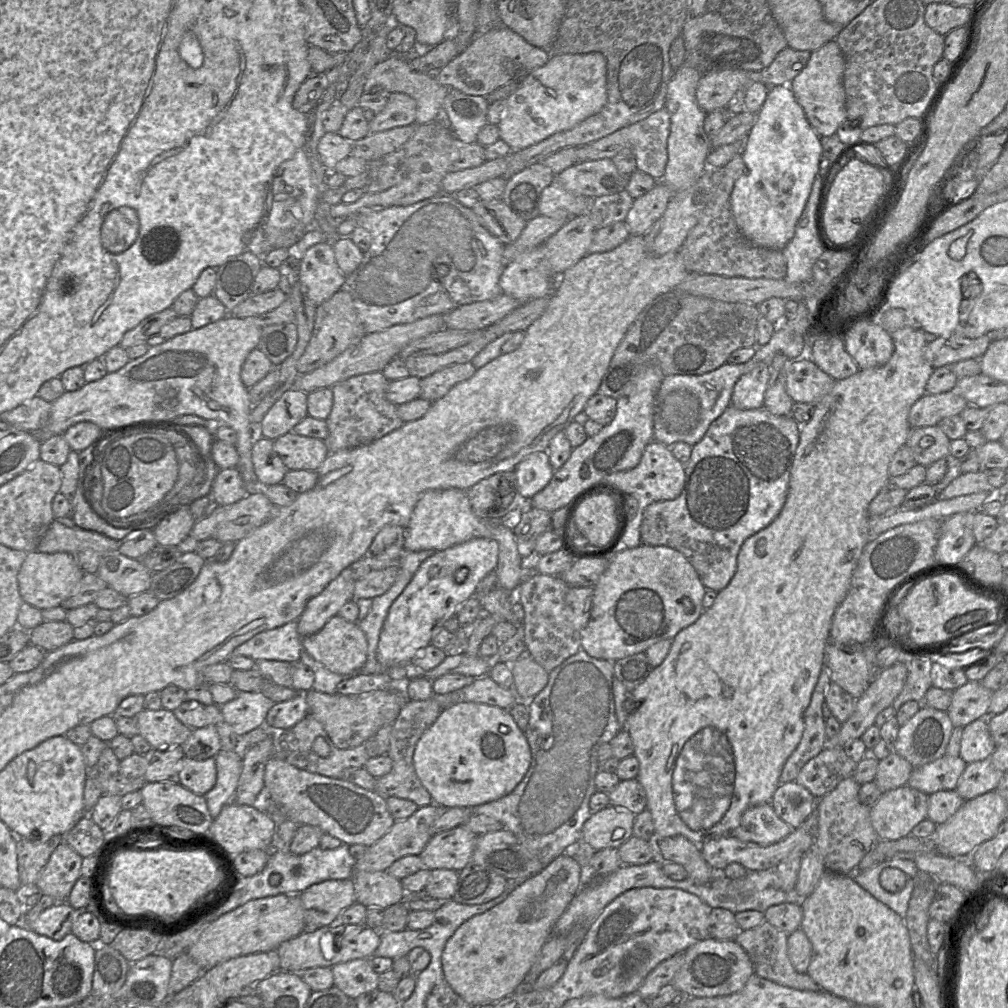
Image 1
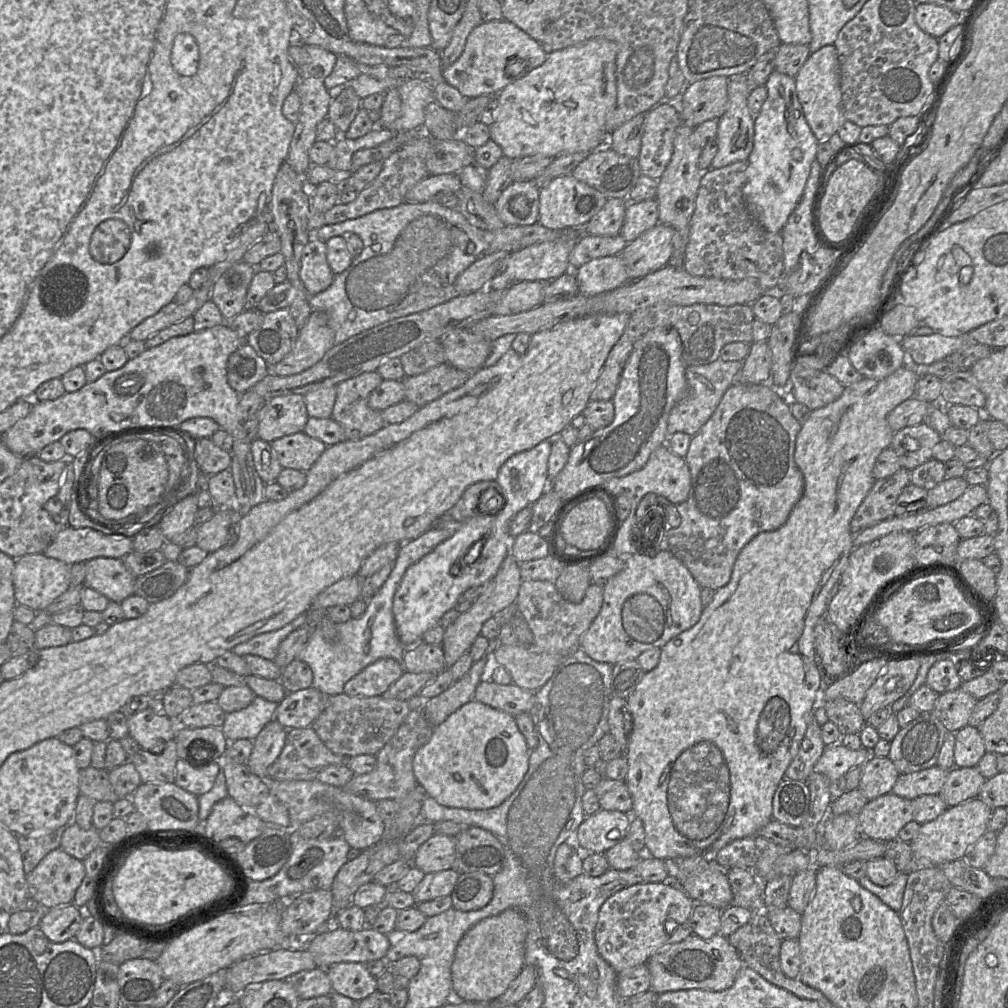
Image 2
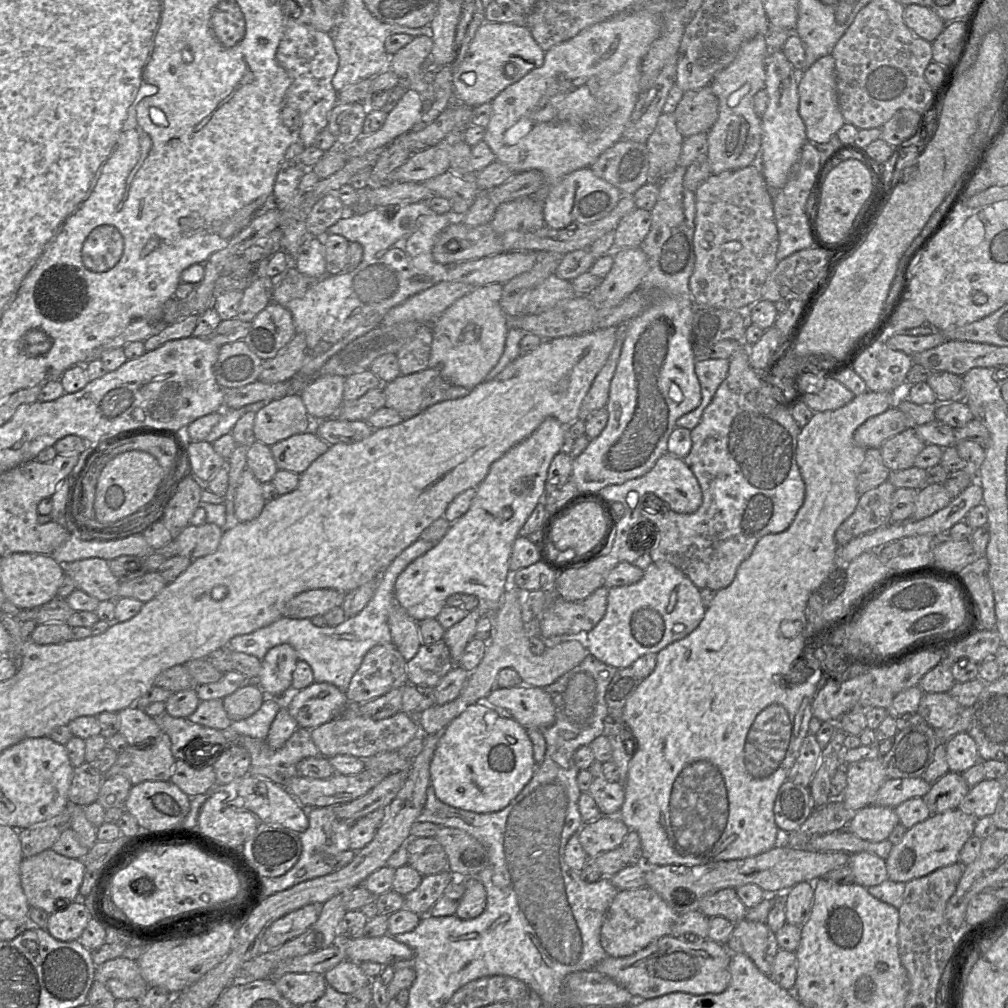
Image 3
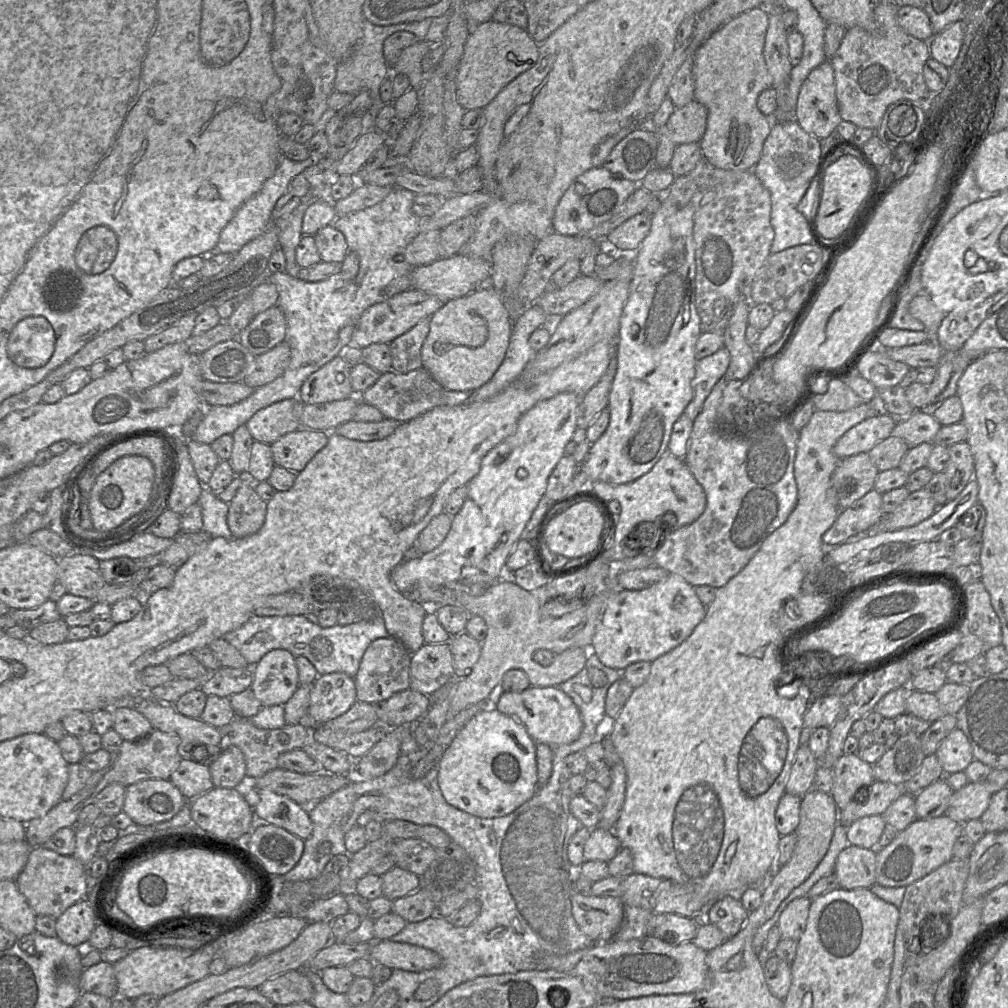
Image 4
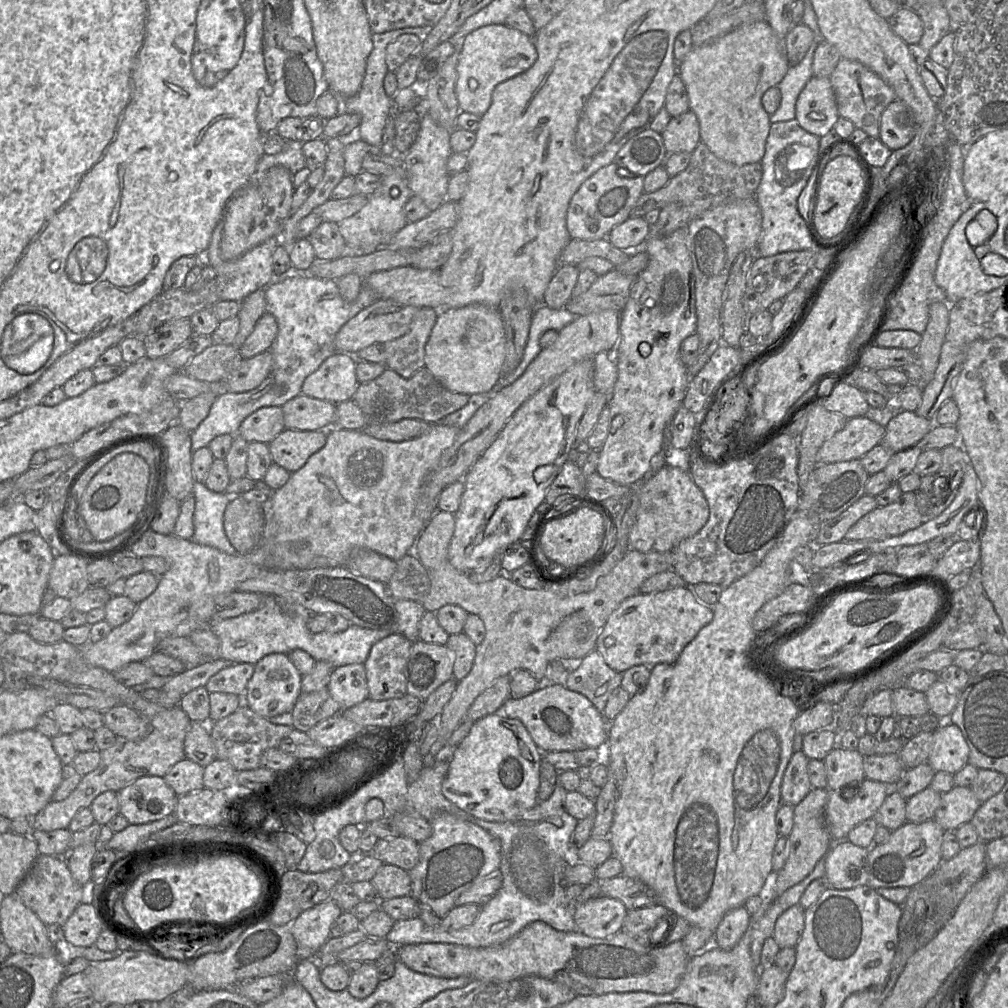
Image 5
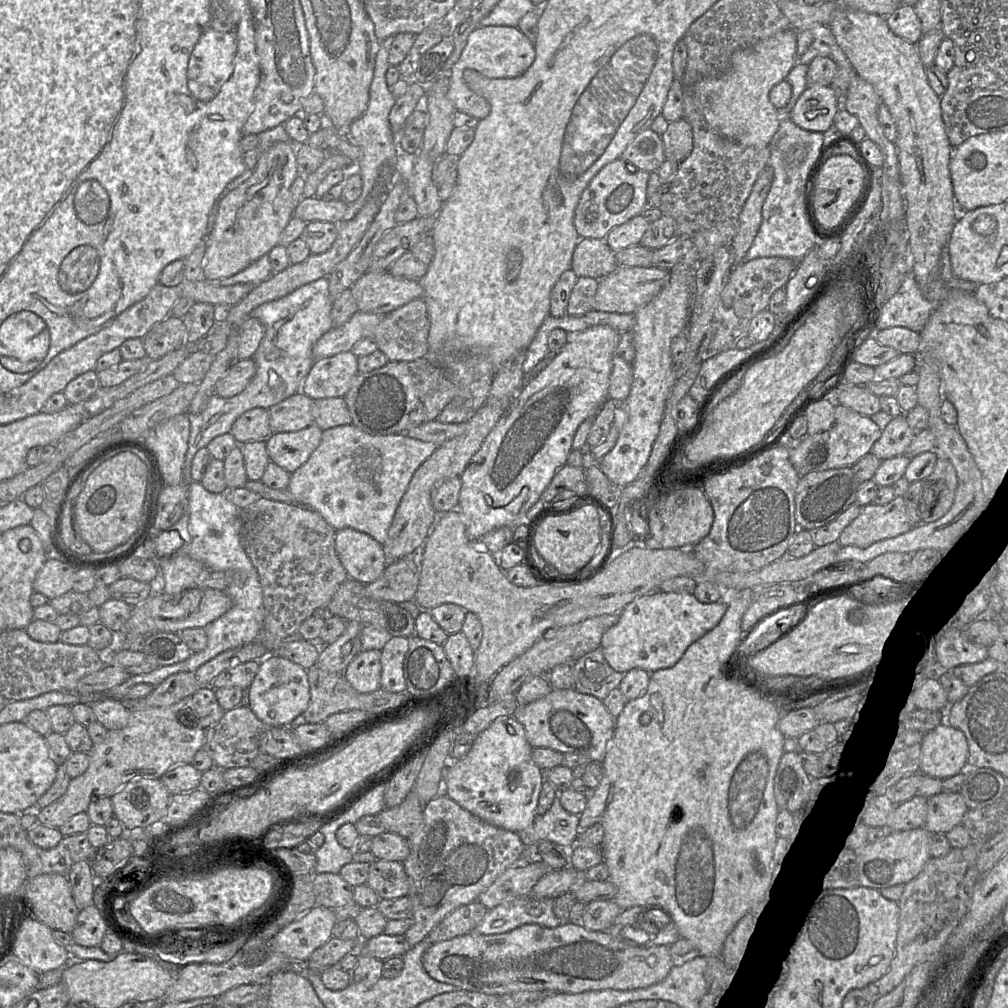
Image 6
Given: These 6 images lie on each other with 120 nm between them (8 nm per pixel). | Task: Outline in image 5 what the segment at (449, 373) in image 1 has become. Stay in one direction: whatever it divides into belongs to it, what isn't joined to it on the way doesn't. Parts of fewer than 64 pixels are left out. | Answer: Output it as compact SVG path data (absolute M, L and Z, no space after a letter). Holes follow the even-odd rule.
M387 368L374 380L359 383L353 401L360 407L368 423L390 423L403 419L419 419L430 424L439 423L446 416L460 410L469 401L466 394L446 389L426 368L404 378Z

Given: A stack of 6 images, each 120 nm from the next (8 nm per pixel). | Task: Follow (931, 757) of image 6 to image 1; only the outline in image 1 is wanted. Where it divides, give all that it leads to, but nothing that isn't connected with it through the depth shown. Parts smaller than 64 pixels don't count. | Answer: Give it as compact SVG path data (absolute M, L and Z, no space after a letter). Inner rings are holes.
M986 718L963 727L959 756L967 764L989 758L995 748Z

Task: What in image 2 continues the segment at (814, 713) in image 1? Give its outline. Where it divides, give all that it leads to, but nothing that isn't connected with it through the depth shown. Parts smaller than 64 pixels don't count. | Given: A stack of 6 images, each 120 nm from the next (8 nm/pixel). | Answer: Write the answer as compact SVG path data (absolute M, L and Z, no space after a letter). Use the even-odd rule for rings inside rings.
M812 713L807 722L798 752L787 767L784 778L806 781L813 773L813 767L827 746L821 738L821 726Z

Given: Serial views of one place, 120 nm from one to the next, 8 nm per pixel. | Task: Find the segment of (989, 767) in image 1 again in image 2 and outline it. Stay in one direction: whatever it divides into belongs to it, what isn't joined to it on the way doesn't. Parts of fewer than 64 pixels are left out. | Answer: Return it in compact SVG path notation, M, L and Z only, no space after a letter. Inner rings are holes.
M953 767L939 793L948 807L976 798L987 779L977 767Z

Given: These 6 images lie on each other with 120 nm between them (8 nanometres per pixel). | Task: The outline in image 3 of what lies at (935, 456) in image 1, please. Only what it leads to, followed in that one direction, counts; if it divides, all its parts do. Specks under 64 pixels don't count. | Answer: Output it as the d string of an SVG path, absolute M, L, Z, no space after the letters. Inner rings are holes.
M914 426L886 440L879 448L885 466L900 471L914 466L914 461L927 444L918 436Z

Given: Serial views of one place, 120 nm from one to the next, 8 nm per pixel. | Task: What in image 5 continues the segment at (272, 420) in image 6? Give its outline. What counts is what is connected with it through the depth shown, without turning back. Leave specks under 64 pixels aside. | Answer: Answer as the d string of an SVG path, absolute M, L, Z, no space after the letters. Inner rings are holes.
M300 394L281 407L285 429L317 431L338 428L334 427L336 405Z

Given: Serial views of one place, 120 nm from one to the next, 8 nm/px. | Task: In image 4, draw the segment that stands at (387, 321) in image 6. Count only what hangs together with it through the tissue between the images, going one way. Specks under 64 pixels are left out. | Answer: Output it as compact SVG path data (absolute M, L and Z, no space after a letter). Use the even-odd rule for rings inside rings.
M424 318L389 343L392 371L406 374L422 367L421 349L430 330L430 318Z

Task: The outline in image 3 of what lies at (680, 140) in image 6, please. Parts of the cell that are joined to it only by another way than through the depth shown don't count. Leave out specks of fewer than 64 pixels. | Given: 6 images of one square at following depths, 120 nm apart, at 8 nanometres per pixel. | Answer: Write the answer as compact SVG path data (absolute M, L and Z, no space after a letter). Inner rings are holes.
M710 84L684 92L673 112L678 131L684 138L708 132L718 118L718 108L719 101Z

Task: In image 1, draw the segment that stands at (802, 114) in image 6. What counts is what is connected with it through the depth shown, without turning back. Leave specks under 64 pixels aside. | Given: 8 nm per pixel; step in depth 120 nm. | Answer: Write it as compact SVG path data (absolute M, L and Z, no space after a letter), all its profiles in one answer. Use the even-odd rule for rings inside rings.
M831 40L810 53L806 66L789 84L796 102L801 106L808 122L820 137L835 134L838 127L847 119L843 85L844 70L843 52L837 42Z

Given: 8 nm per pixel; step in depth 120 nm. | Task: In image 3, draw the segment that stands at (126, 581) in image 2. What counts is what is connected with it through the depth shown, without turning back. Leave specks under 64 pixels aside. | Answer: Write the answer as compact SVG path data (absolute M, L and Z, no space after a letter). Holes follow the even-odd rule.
M86 558L63 565L74 581L76 589L100 601L115 601L120 582L111 571L109 562L102 558Z

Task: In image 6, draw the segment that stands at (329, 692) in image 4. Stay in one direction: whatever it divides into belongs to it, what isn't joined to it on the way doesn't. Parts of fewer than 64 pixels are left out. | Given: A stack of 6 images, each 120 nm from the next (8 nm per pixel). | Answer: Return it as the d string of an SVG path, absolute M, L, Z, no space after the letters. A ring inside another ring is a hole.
M381 650L360 651L347 665L343 674L360 693L371 693L380 688Z

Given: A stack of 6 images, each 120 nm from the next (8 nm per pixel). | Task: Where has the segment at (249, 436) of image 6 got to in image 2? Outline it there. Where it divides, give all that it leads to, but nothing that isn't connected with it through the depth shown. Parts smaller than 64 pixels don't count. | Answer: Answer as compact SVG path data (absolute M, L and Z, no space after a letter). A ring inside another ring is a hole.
M304 395L276 396L262 407L258 438L272 442L275 439L303 431L309 415Z

